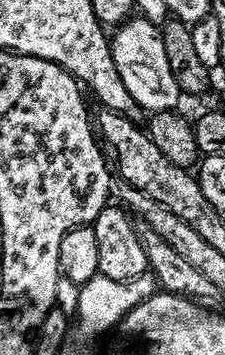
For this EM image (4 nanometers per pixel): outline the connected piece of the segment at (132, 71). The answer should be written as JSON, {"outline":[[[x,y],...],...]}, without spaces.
{"outline":[[[135,16],[124,21],[112,35],[110,46],[114,64],[121,80],[136,107],[149,110],[148,113],[172,111],[183,98],[175,76],[171,72],[165,46],[163,46],[158,25],[149,23],[147,19]]]}

